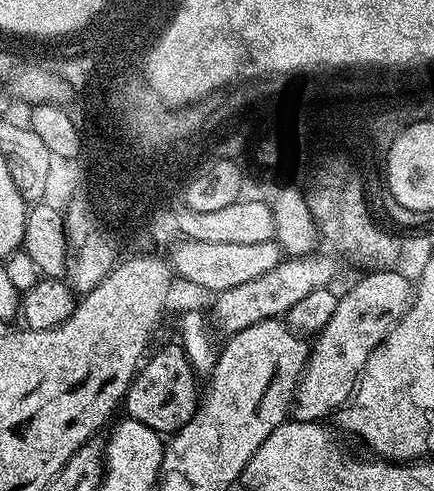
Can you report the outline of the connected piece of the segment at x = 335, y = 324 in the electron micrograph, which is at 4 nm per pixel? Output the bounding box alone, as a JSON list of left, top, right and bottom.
[291,270,413,422]

